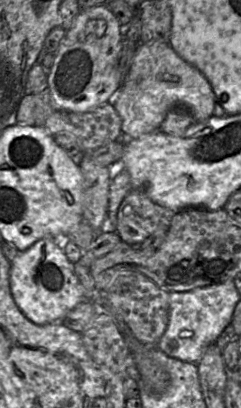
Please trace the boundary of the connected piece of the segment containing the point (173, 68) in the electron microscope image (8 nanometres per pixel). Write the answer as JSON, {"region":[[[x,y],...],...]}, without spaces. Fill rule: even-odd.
{"region":[[[164,40],[140,42],[127,77],[113,100],[113,105],[121,118],[121,139],[136,139],[158,130],[167,113],[177,106],[188,109],[195,122],[203,122],[213,115],[215,103],[215,94],[205,76],[195,66],[181,58],[170,43]]]}

